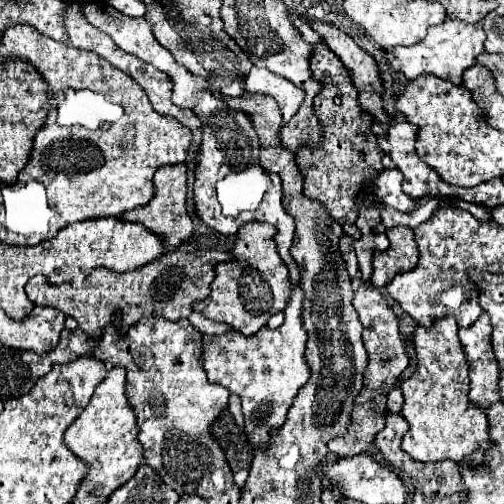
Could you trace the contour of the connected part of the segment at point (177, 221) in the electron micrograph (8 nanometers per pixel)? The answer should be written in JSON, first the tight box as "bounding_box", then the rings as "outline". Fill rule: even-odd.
{"bounding_box":[121,163,193,251],"outline":[[[175,163],[175,165],[165,165],[155,173],[155,197],[149,201],[145,207],[137,207],[129,213],[121,215],[123,221],[133,221],[133,223],[143,223],[147,229],[159,233],[165,239],[167,251],[173,251],[179,243],[191,237],[193,233],[193,221],[187,213],[187,165],[185,163]]]}

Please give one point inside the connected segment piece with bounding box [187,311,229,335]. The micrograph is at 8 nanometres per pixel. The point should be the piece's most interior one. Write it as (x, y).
(204, 326)

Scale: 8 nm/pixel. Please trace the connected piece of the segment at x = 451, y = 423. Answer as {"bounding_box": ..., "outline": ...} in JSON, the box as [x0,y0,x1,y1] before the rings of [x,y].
{"bounding_box":[401,317,493,461],"outline":[[[445,317],[435,321],[433,327],[415,329],[415,351],[417,351],[417,371],[411,379],[401,383],[405,405],[401,415],[409,421],[409,431],[403,437],[403,451],[415,461],[463,461],[475,449],[489,449],[493,445],[489,437],[487,413],[473,405],[467,397],[469,393],[469,365],[461,341],[457,337],[455,317]]]}

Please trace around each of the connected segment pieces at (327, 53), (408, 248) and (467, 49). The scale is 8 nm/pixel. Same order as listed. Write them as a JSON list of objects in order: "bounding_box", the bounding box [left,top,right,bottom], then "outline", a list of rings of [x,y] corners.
[{"bounding_box":[297,43,383,239],"outline":[[[317,43],[317,45],[313,45],[313,57],[309,61],[311,61],[313,77],[323,85],[323,89],[319,91],[319,95],[313,101],[313,111],[317,113],[317,119],[323,129],[323,141],[319,145],[301,145],[297,149],[297,165],[301,167],[301,173],[305,177],[303,193],[309,199],[319,199],[321,203],[325,203],[331,211],[331,217],[343,217],[345,233],[351,235],[353,239],[359,239],[361,231],[355,227],[355,217],[357,217],[359,207],[355,203],[355,199],[359,199],[361,187],[367,187],[383,171],[383,165],[381,165],[383,151],[377,147],[377,137],[371,131],[373,117],[369,113],[361,111],[361,107],[357,105],[357,89],[353,87],[349,71],[341,63],[341,59],[337,55],[333,55],[325,43]]]},{"bounding_box":[371,227,419,289],"outline":[[[391,227],[387,229],[387,237],[391,241],[391,249],[375,253],[373,257],[371,285],[377,289],[385,287],[397,273],[411,271],[419,261],[419,249],[409,227]]]},{"bounding_box":[395,19,485,85],"outline":[[[445,19],[441,25],[429,29],[427,37],[411,47],[397,47],[395,57],[401,61],[401,73],[407,79],[415,79],[423,73],[435,75],[439,79],[449,79],[453,85],[461,85],[461,75],[465,69],[477,63],[477,55],[485,51],[485,33],[481,23],[465,23],[461,19]]]}]

